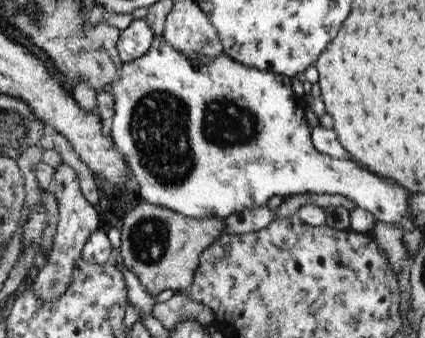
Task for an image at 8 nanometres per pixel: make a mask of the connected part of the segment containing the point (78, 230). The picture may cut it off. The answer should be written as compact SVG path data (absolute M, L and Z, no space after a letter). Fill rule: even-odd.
M60 163L54 168L49 190L54 194L57 202L58 222L52 236L52 247L46 254L46 258L44 257L46 264L42 269L37 270L34 280L29 282L36 298L46 302L60 297L68 288L72 267L81 256L82 246L98 226L98 212L82 196L76 172L68 164Z

